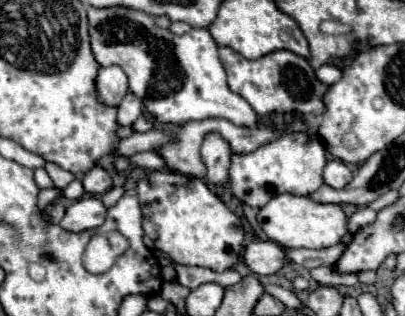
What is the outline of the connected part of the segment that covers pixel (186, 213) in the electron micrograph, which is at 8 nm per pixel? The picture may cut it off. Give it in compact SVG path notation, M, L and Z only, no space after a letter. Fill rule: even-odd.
M164 169L146 175L136 191L144 215L144 233L154 241L156 249L172 257L178 265L198 265L212 271L226 271L236 265L244 241L242 223L212 191L208 191L202 179Z

